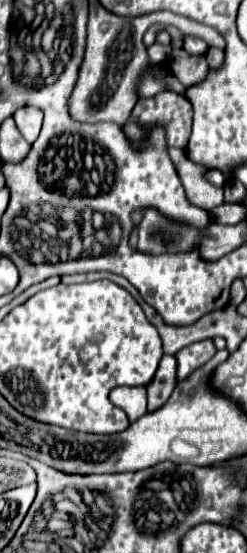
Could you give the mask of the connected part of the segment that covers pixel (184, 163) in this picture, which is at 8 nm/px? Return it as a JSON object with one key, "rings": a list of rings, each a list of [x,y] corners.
{"rings":[[[167,147],[167,153],[169,153],[179,177],[181,177],[187,199],[191,203],[195,203],[197,207],[201,207],[205,211],[211,211],[213,207],[219,207],[223,203],[223,191],[219,187],[213,187],[205,179],[209,167],[191,161],[183,149]]]}

